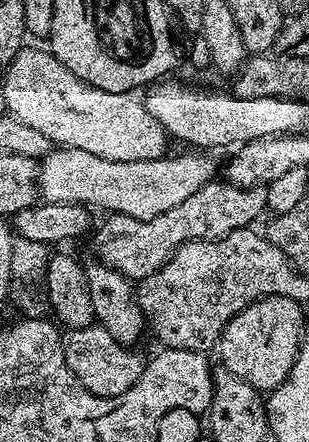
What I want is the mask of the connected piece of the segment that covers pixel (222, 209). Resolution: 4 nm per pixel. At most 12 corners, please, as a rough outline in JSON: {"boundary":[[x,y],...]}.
{"boundary":[[216,179],[148,221],[110,214],[95,254],[132,283],[187,241],[254,226],[267,190]]}

